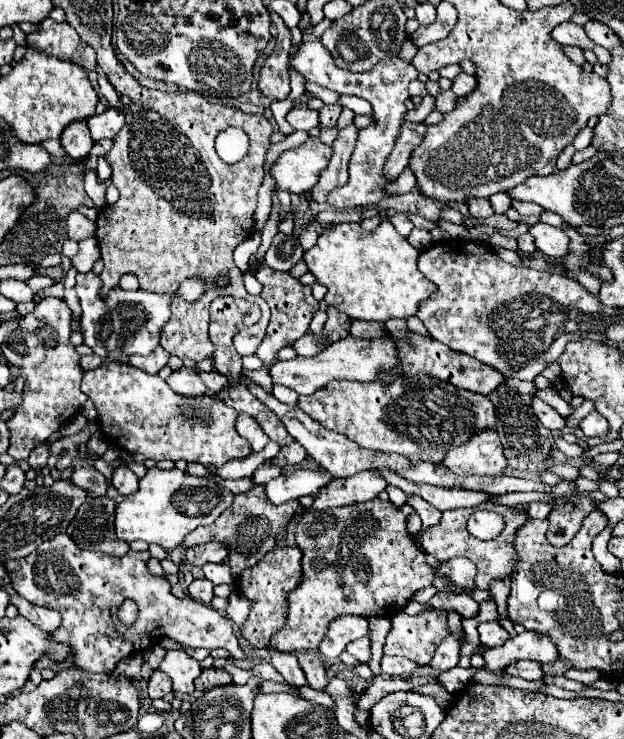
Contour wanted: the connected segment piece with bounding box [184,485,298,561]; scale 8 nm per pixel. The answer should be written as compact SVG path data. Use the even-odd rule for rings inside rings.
M254 485L248 493L236 495L230 511L222 513L222 517L218 517L216 523L208 525L208 527L194 529L194 533L190 533L186 537L184 545L194 547L198 543L220 541L220 543L230 545L230 547L238 545L236 555L240 561L256 561L274 547L274 541L272 541L274 535L280 533L282 527L288 525L288 521L294 517L296 511L298 511L298 501L288 501L282 505L270 505L270 501L266 501L266 495L264 495L264 485Z

